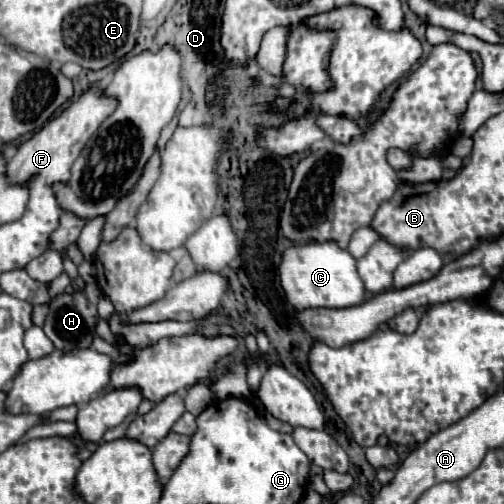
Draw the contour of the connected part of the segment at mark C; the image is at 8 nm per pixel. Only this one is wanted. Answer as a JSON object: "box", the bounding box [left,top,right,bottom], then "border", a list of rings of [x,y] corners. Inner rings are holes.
{"box":[278,244,366,310],"border":[[[300,244],[284,252],[282,264],[278,268],[280,284],[288,302],[296,310],[306,308],[350,308],[364,302],[366,290],[356,272],[356,260],[348,250],[338,248],[336,244]]]}

